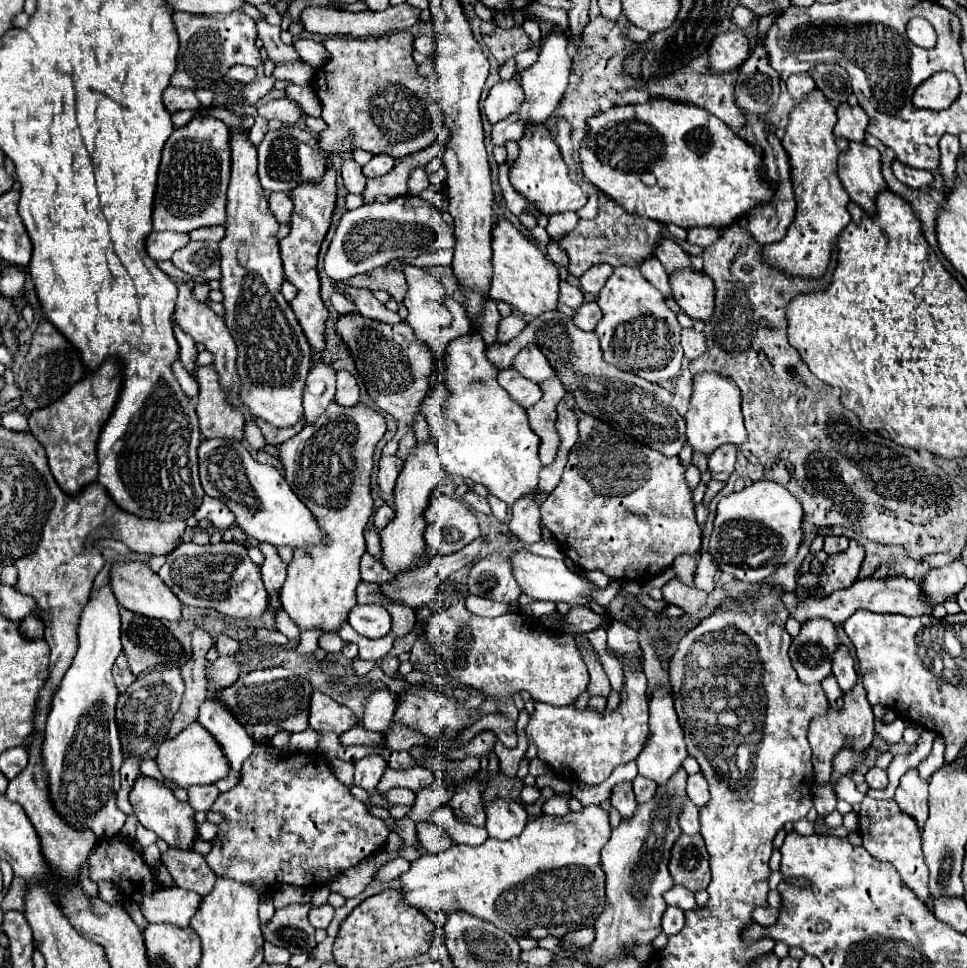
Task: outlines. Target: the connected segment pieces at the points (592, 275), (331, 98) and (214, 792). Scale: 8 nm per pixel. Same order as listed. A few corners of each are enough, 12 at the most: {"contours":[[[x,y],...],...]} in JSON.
{"contours":[[[594,265],[580,277],[582,291],[596,295],[614,269]],[[410,33],[330,37],[310,85],[326,157],[442,133]],[[194,785],[188,803],[194,811],[210,811],[216,785]]]}

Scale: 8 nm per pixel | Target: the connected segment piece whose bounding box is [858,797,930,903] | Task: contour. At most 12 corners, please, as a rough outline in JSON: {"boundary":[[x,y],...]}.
{"boundary":[[866,797],[864,849],[890,861],[926,903],[928,871],[914,819],[894,799]]}

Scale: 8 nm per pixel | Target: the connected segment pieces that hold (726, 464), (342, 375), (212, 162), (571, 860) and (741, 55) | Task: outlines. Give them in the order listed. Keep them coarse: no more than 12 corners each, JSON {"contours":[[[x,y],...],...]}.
{"contours":[[[726,445],[708,457],[712,479],[728,481],[736,447]],[[346,369],[338,371],[336,397],[340,405],[356,405],[358,383]],[[194,117],[168,137],[154,231],[226,223],[230,127]],[[608,811],[426,853],[418,911],[564,937],[606,905]],[[742,31],[718,35],[710,45],[710,67],[738,69],[750,57]]]}

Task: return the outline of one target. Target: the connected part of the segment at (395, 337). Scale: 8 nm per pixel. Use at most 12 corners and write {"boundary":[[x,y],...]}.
{"boundary":[[342,315],[374,403],[412,425],[432,351],[410,325]]}

